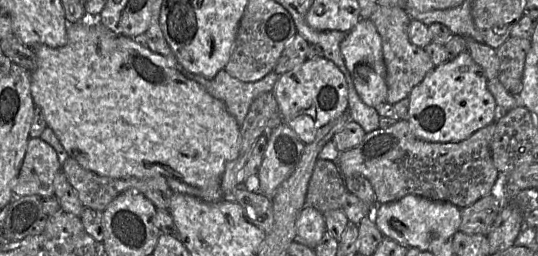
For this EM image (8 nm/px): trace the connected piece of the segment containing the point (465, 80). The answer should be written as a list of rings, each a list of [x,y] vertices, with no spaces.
[[[467,50],[444,64],[435,66],[409,94],[408,122],[418,138],[428,142],[461,142],[496,121],[496,101],[487,87],[488,79]]]

